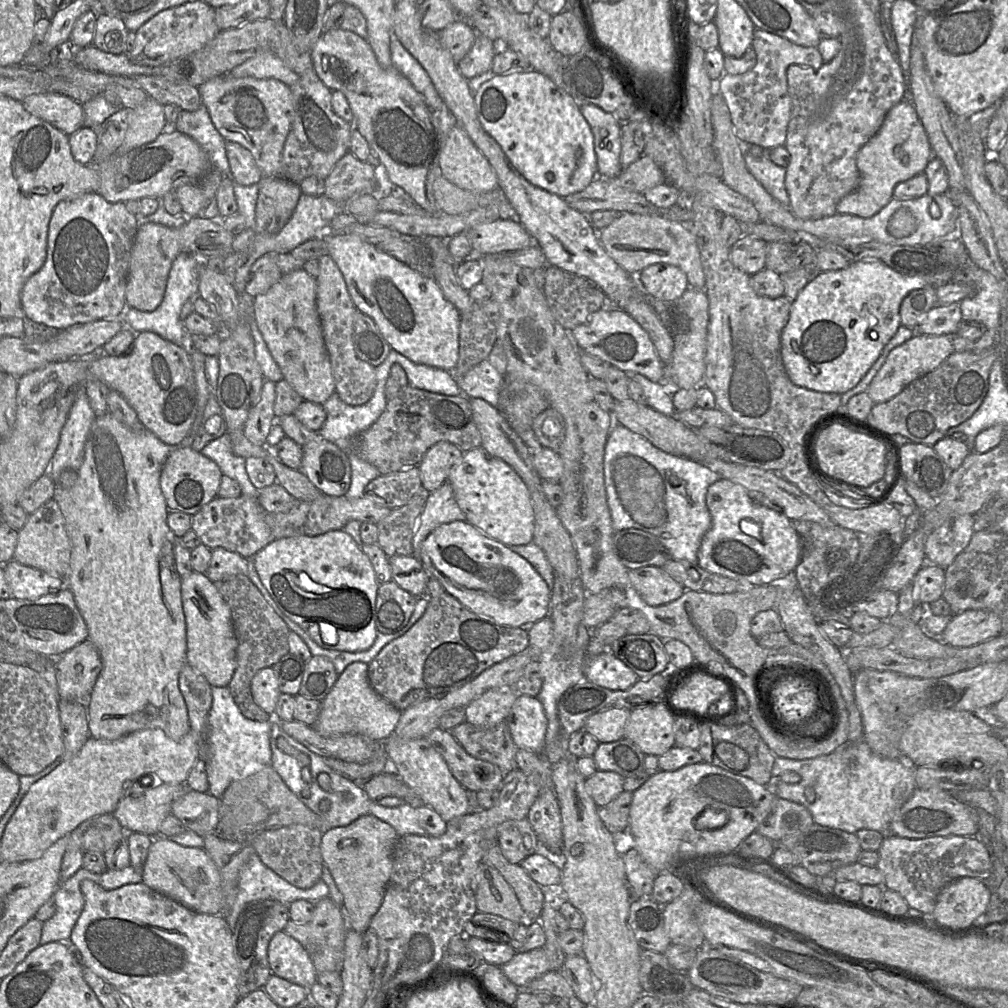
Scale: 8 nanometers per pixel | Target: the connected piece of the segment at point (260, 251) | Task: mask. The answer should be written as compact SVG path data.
M301 194L298 204L287 224L273 236L257 236L255 242L250 250L250 258L237 272L236 278L233 282L235 291L245 291L245 285L249 277L252 265L265 254L287 254L292 252L296 247L304 242L323 237L324 233L328 231L331 220L336 216L346 211L346 205L336 203L327 198L324 194L318 197Z

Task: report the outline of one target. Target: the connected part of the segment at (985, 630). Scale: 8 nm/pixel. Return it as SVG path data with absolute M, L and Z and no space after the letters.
M978 609L953 614L939 638L950 646L969 647L1001 633L1000 617L992 611Z

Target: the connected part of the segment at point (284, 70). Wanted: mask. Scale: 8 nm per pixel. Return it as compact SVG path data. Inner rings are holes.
M263 52L232 69L229 74L235 78L253 77L257 79L275 79L291 87L299 80L292 71L272 52Z

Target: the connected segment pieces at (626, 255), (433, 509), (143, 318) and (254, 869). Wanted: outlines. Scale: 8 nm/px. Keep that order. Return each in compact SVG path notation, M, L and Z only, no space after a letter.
M622 212L613 223L597 232L598 240L612 259L628 273L641 272L656 263L679 267L687 275L690 288L705 288L705 274L695 235L686 225L659 216Z
M444 482L430 492L418 518L413 536L413 555L420 559L421 546L426 537L437 527L452 521L465 521L466 516L456 502L452 485Z
M188 253L179 254L172 263L161 304L152 312L127 307L122 315L126 328L134 333L150 331L175 344L187 346L188 332L180 319L180 313L183 304L187 300L198 296L199 270L204 261L206 259L200 259Z
M252 853L240 871L238 893L236 899L229 912L226 912L224 917L229 927L233 929L236 925L240 913L251 902L261 900L276 900L283 904L289 905L296 900L308 900L310 902L317 902L318 900L326 897L329 897L329 888L322 879L320 879L311 888L298 888L265 866L259 856L256 853Z

